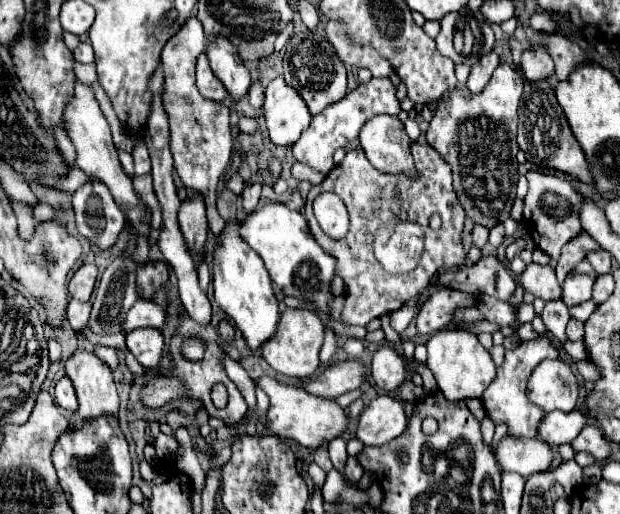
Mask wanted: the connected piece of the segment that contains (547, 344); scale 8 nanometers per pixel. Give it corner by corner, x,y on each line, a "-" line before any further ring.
547,334
539,336
535,340
521,342
517,348
505,352
505,360
497,368
497,376
487,386
481,400
483,400
483,408
485,408
487,416
491,416
491,420
495,424
507,422
507,428
509,428
507,434
523,436
523,438
533,438
537,434
537,426
545,414
539,406
535,406
533,402
527,400
525,388
527,388
527,380
529,380
531,372
535,370
535,366
543,360
555,360
555,358
559,358
559,348
553,344
553,340

